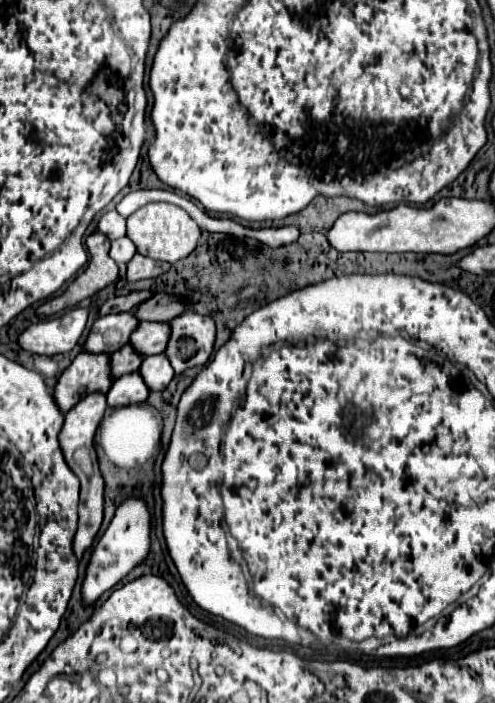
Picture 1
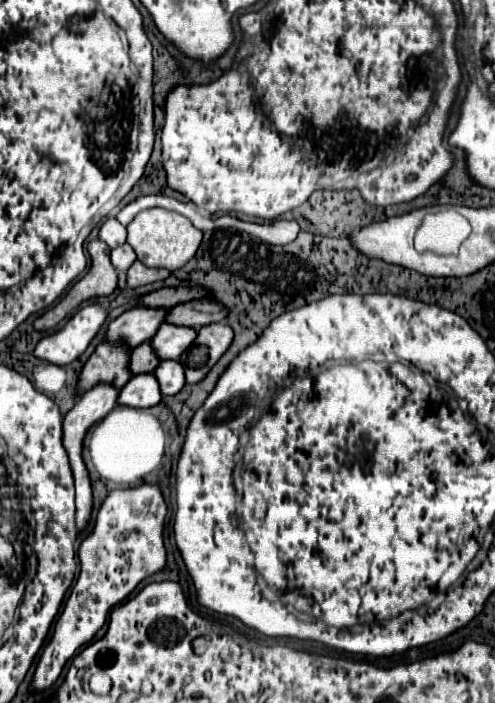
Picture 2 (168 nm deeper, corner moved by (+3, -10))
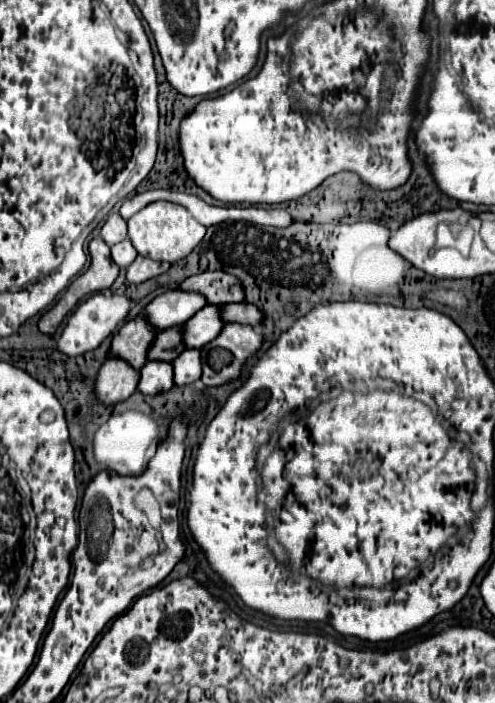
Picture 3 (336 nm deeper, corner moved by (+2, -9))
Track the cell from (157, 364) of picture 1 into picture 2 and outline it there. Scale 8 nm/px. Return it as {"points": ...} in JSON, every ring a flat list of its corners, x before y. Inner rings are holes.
{"points":[[162,360,158,370,154,370,158,382,160,382,160,390,164,396,174,396,178,394,184,384,186,384,186,376,184,376,184,366,178,360]]}

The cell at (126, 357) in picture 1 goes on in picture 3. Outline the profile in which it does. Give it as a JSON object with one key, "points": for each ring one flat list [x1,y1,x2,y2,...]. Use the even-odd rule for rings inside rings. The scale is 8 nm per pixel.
{"points":[[169,327,155,335,151,349,147,351,147,361,173,361,185,349,179,327]]}

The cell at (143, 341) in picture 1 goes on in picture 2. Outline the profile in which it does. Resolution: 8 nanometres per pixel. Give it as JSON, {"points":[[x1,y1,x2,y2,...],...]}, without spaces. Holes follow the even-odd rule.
{"points":[[162,324,158,334,152,338,152,346,156,348,158,358,178,360,182,356,182,352,190,348,190,344,196,340,196,336,198,336,198,332,194,328]]}

